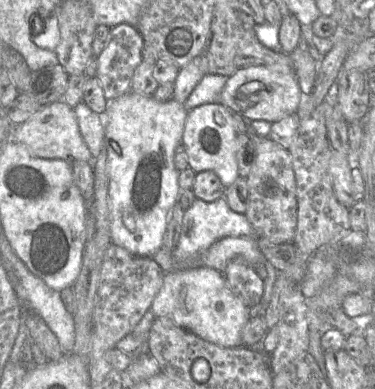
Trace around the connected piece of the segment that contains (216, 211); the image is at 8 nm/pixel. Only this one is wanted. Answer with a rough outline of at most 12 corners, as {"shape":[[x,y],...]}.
{"shape":[[196,198],[172,253],[175,270],[203,266],[222,238],[257,237],[225,198]]}

